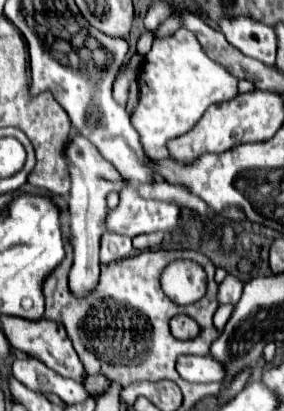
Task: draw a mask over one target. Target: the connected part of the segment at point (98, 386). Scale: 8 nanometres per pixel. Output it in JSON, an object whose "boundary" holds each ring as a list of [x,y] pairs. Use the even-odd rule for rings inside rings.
{"boundary":[[[92,375],[92,377],[86,377],[86,383],[84,383],[84,387],[88,389],[88,393],[90,395],[96,395],[96,393],[104,393],[108,387],[110,387],[110,383],[102,377],[102,375]]]}

